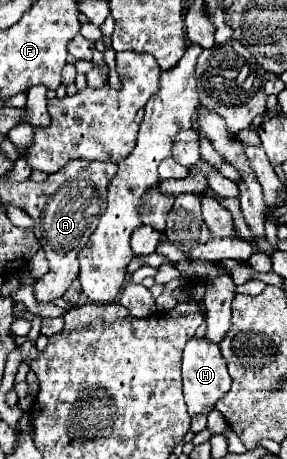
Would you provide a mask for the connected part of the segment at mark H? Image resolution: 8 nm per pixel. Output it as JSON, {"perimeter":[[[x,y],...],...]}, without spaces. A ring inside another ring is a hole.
{"perimeter":[[[193,337],[183,351],[183,393],[185,393],[185,403],[187,403],[187,413],[199,415],[199,413],[209,413],[215,403],[229,391],[231,387],[231,377],[227,373],[227,365],[221,357],[219,345],[213,341],[207,341],[207,337]]]}

